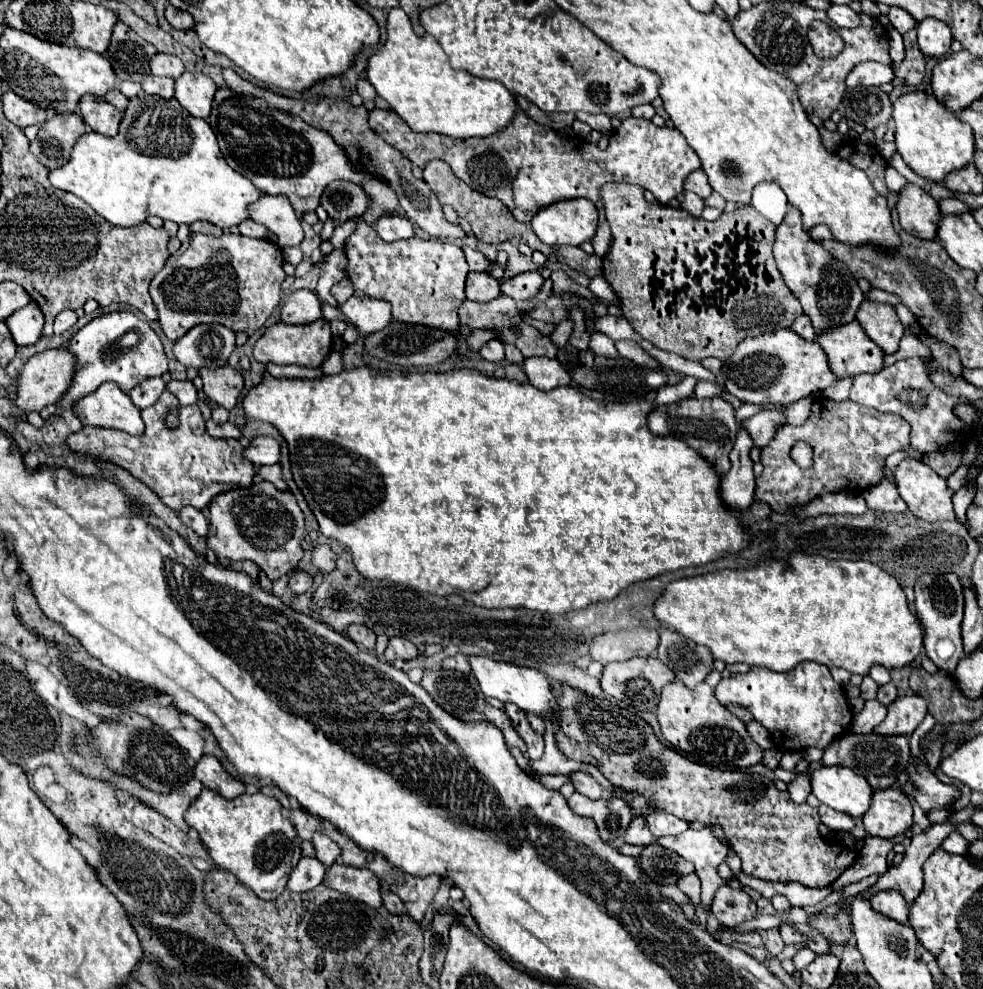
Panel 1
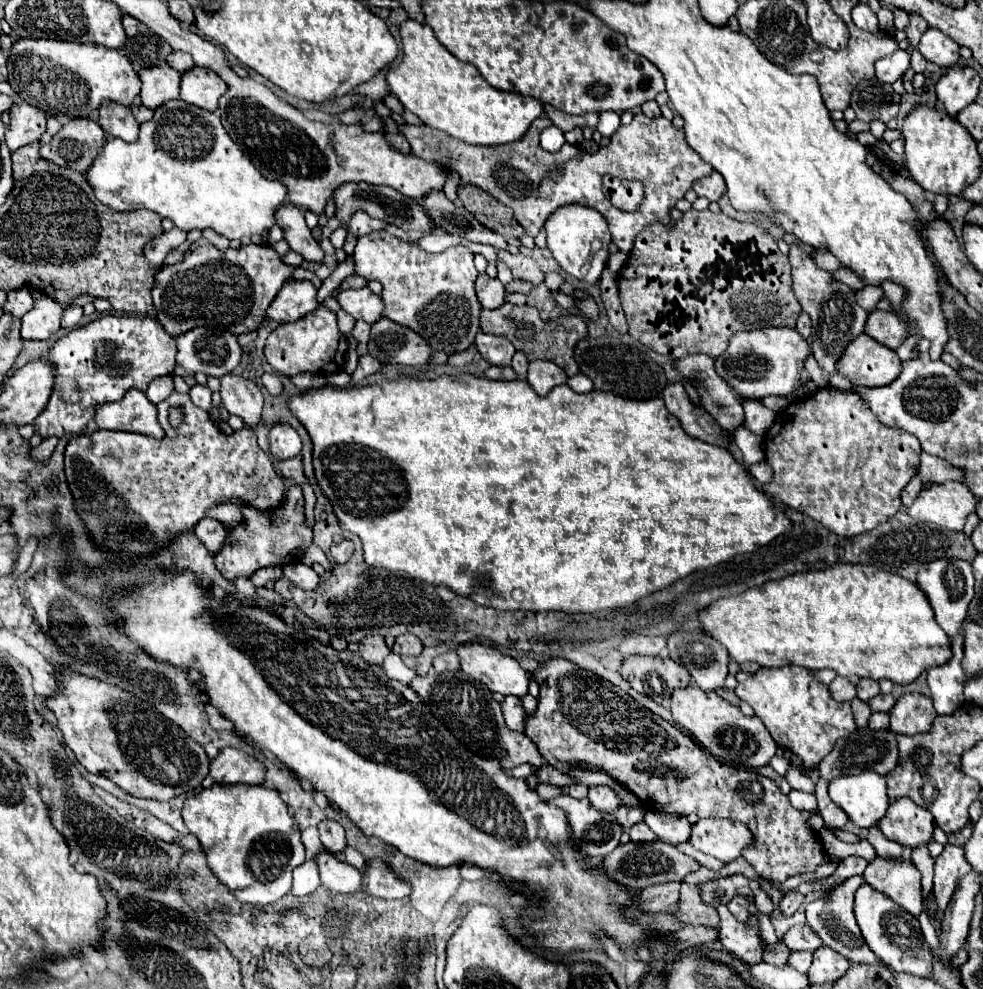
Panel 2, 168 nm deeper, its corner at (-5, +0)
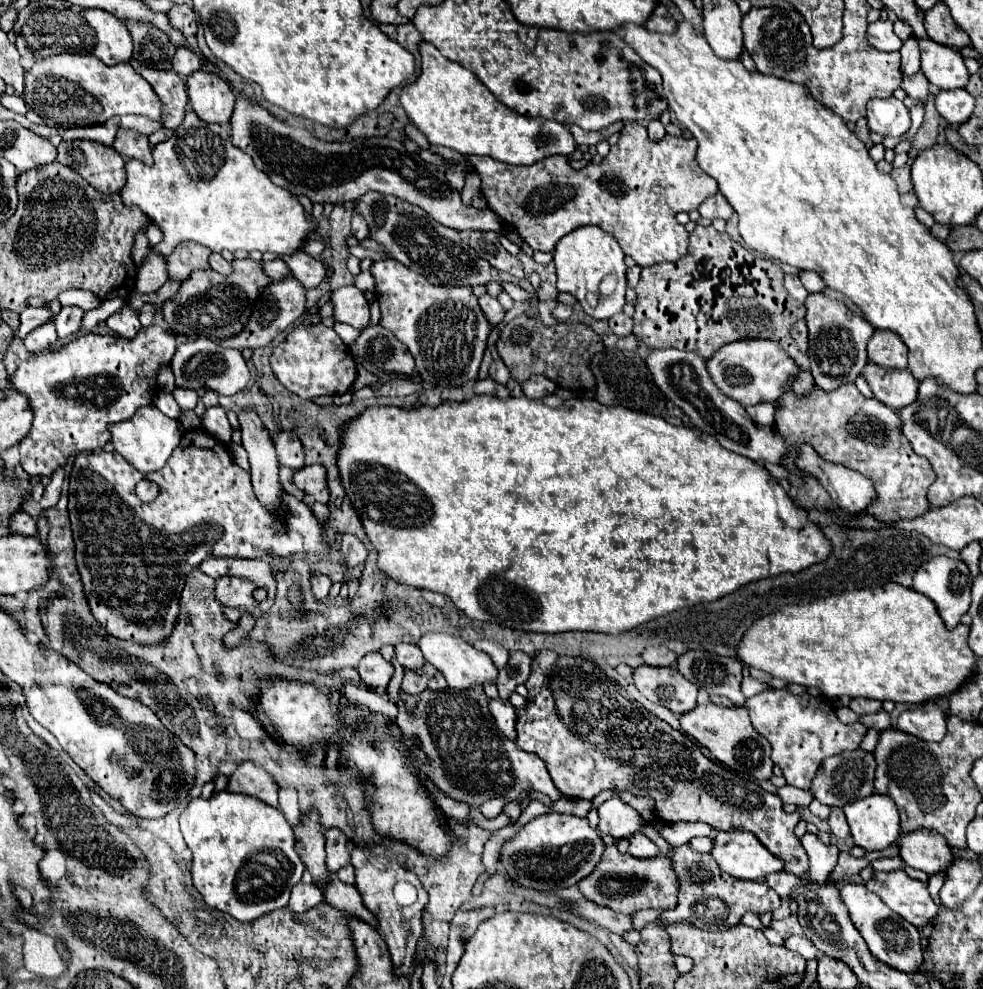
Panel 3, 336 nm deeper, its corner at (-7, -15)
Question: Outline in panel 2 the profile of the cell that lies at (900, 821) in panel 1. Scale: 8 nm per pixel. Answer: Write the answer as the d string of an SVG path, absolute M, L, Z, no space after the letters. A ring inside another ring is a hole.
M894 800L886 810L886 816L878 822L880 832L902 846L916 848L918 844L930 842L934 830L934 818L926 808L918 808L914 800Z

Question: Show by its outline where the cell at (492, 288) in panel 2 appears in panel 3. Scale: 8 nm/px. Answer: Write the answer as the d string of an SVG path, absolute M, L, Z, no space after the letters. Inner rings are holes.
M484 293L480 299L478 299L478 303L480 303L480 307L482 307L482 311L484 311L484 315L486 315L486 319L490 321L490 325L498 325L500 321L502 321L502 317L504 317L504 309L502 309L502 305L498 303L498 299L496 297L492 297L492 295L488 295L488 293Z

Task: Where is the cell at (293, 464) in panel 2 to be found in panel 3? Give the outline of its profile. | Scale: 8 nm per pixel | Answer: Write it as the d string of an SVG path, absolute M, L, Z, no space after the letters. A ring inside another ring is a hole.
M308 465L302 467L300 471L296 471L294 475L294 483L298 489L302 489L308 497L312 497L314 501L320 503L328 503L330 491L328 491L328 483L326 483L326 469L320 465Z

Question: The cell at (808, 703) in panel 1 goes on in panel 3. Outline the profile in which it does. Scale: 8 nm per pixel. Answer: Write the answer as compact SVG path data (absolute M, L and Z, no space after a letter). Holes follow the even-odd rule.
M774 689L750 697L746 707L750 711L754 729L772 745L772 761L782 769L786 781L800 789L810 789L810 783L826 757L858 749L868 731L862 723L844 725L836 717L832 701L822 695L792 695L786 689Z

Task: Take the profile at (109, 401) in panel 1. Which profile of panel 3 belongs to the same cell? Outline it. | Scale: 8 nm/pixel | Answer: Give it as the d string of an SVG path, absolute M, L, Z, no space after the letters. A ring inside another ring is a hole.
M148 405L148 407L140 407L140 411L136 411L132 419L114 423L110 427L110 433L112 433L114 449L140 473L150 473L150 471L162 469L168 457L172 455L172 451L178 447L182 439L182 425L180 421L160 413L154 405Z

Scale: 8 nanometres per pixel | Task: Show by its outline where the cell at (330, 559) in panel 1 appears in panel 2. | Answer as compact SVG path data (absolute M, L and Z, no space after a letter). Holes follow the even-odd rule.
M348 540L332 544L332 548L330 548L330 556L336 564L344 564L352 556L352 552L354 552L354 544L348 542Z

